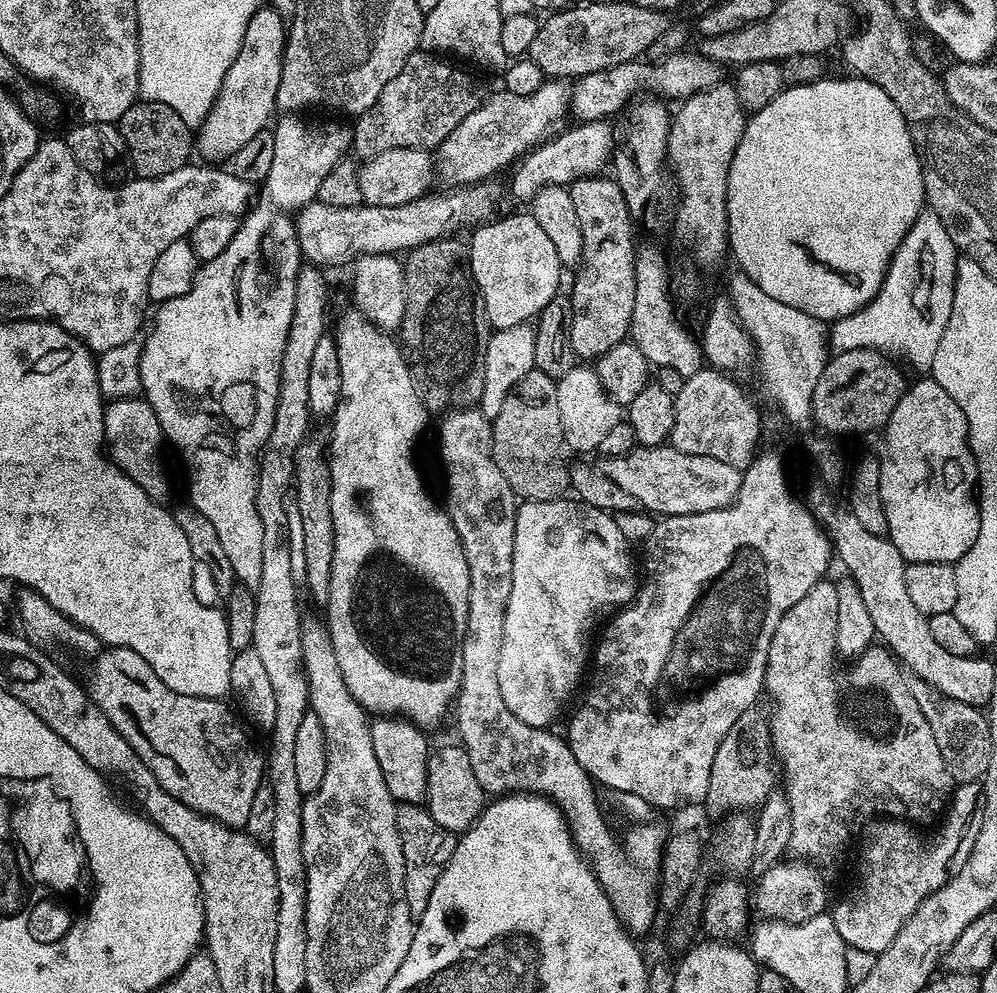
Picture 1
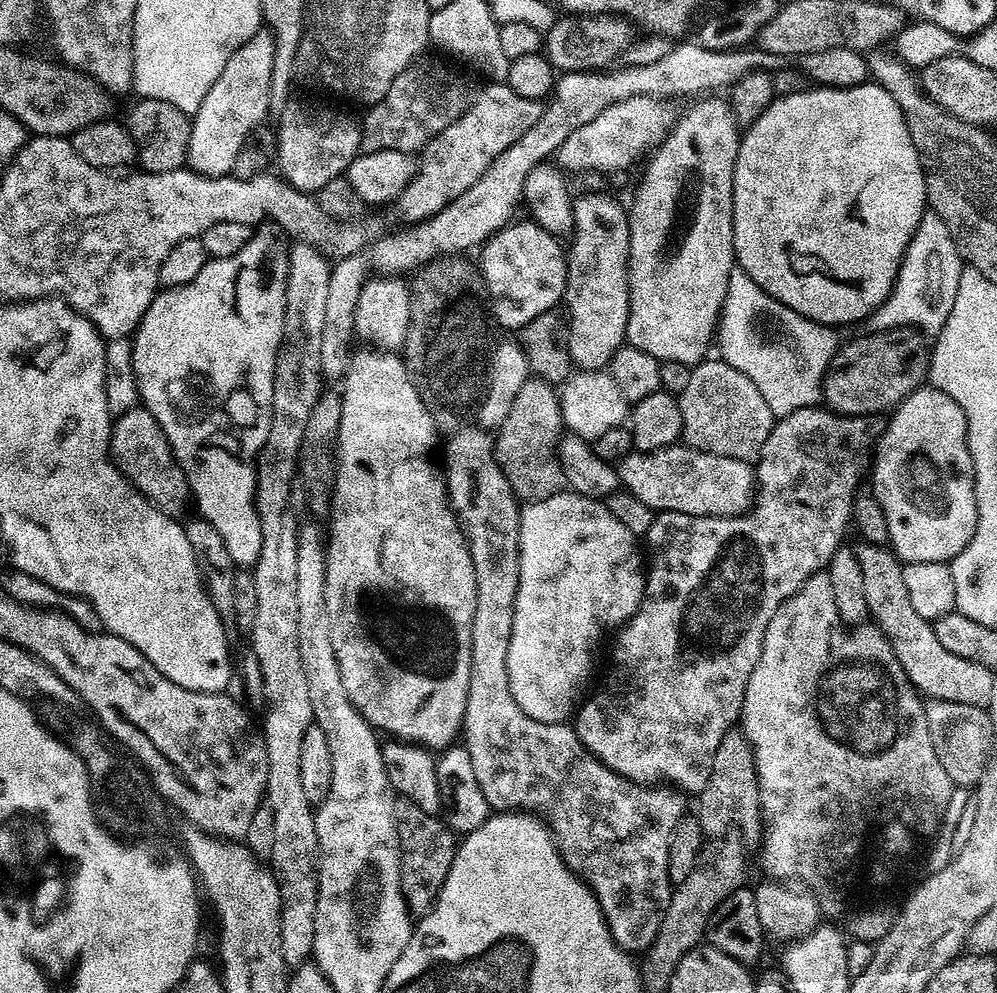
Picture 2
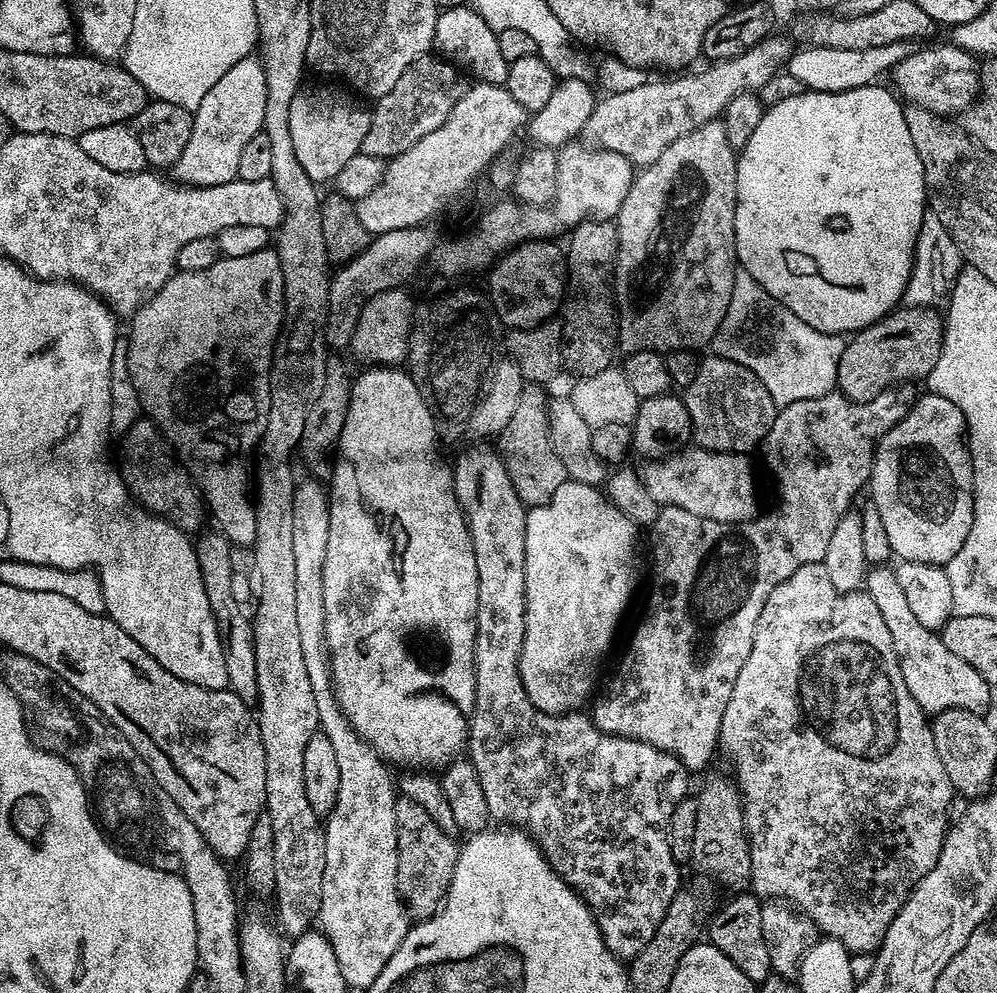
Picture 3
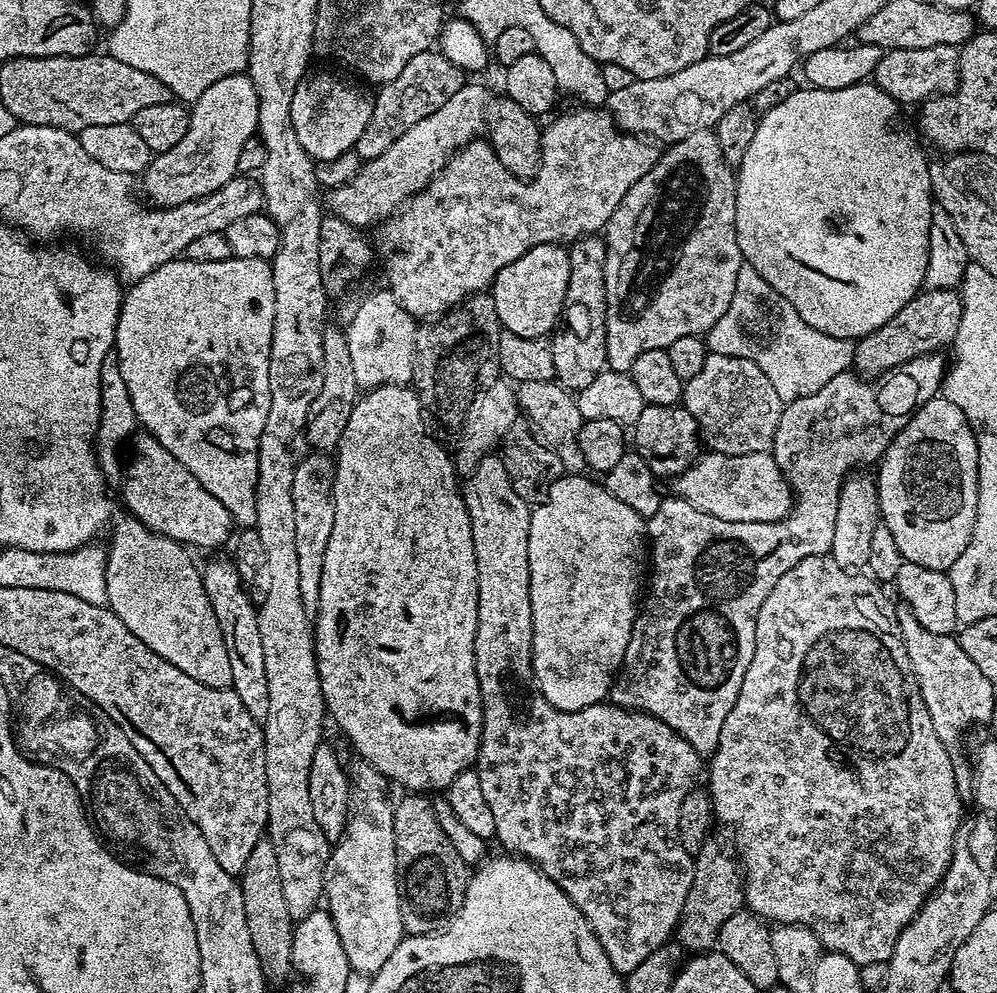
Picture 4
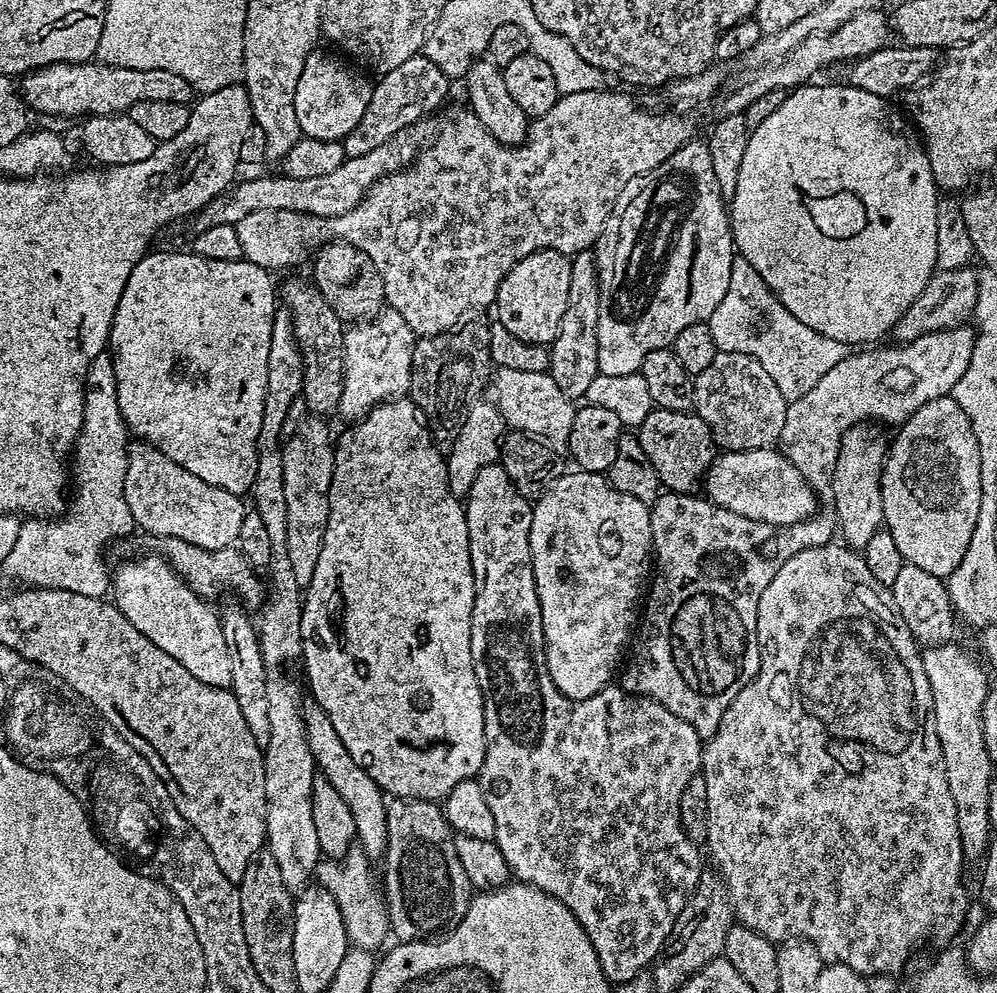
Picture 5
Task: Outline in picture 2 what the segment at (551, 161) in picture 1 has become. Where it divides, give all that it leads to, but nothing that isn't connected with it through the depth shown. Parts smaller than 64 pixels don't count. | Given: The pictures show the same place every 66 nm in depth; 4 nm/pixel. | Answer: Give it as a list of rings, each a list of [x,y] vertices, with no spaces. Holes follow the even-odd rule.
[[[635,96],[626,98],[622,102],[614,102],[614,106],[606,106],[598,118],[586,122],[586,126],[578,126],[562,146],[554,153],[554,160],[565,173],[571,172],[612,172],[615,168],[624,168],[627,164],[638,159],[639,156],[647,157],[653,150],[659,148],[660,143],[668,137],[668,131],[676,125],[678,108],[671,99],[658,96]]]

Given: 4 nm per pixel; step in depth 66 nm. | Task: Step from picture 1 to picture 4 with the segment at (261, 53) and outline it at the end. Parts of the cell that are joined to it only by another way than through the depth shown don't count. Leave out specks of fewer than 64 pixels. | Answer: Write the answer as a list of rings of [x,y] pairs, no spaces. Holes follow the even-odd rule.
[[[249,75],[227,76],[214,82],[214,86],[207,88],[191,105],[190,126],[185,136],[178,141],[178,146],[153,155],[148,169],[142,173],[144,192],[152,199],[149,201],[158,208],[173,208],[191,200],[201,200],[203,196],[214,194],[222,186],[226,186],[226,182],[237,179],[242,148],[257,135],[258,110],[258,91]]]

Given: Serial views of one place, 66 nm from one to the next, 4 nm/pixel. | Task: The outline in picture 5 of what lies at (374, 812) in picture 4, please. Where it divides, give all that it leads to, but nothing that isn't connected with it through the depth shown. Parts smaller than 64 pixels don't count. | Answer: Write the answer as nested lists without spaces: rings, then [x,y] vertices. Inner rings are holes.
[[[353,850],[351,852],[347,852],[340,860],[325,859],[323,862],[320,862],[316,867],[314,876],[315,876],[315,879],[318,881],[319,887],[325,888],[326,891],[329,892],[330,894],[334,894],[334,902],[338,902],[338,910],[342,910],[342,922],[344,923],[344,926],[346,928],[346,934],[348,935],[349,945],[351,945],[353,949],[356,949],[362,952],[375,953],[377,951],[376,947],[378,947],[379,944],[382,943],[384,939],[386,938],[389,939],[390,925],[388,923],[388,910],[386,907],[386,900],[385,900],[385,897],[382,895],[381,889],[378,887],[377,873],[376,873],[376,876],[374,873],[372,873],[372,864],[373,864],[373,861],[370,859],[369,856],[367,856],[366,853],[364,853],[364,851]]]

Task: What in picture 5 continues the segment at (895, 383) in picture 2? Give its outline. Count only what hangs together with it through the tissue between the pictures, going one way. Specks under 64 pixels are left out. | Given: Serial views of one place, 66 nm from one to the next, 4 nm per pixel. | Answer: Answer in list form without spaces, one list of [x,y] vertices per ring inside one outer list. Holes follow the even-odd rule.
[[[972,266],[955,268],[949,272],[937,271],[930,278],[930,282],[926,282],[926,290],[922,290],[922,294],[918,294],[918,298],[914,298],[914,302],[908,307],[906,314],[902,314],[902,318],[898,318],[891,335],[897,336],[900,344],[909,344],[914,338],[922,338],[922,334],[967,325],[968,316],[970,320],[976,311],[979,289],[980,277],[977,269],[972,269]]]

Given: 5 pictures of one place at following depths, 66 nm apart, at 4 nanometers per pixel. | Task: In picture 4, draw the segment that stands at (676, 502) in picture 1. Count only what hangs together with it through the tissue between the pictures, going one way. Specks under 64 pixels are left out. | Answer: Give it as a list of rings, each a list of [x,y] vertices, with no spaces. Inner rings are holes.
[[[708,450],[671,481],[671,491],[722,522],[778,522],[786,518],[794,499],[793,485],[780,468],[771,451],[731,456]]]

